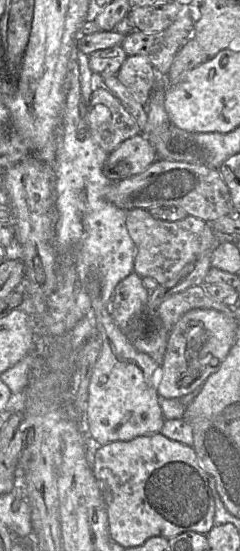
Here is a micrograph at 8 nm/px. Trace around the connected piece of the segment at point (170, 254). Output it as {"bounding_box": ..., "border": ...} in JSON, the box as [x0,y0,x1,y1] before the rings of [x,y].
{"bounding_box":[126,208,215,285],"border":[[[137,208],[127,211],[126,226],[137,248],[134,271],[141,278],[152,277],[159,285],[175,278],[186,265],[215,244],[210,223],[191,215],[178,221],[166,221],[154,218],[146,209]]]}

